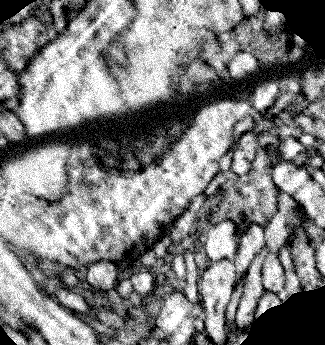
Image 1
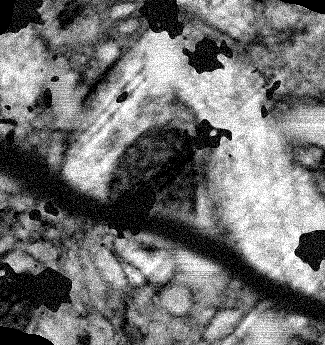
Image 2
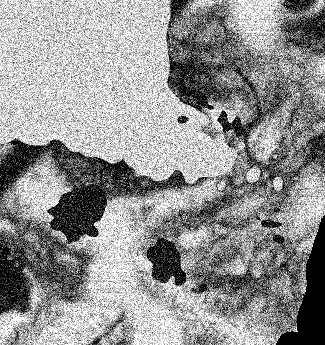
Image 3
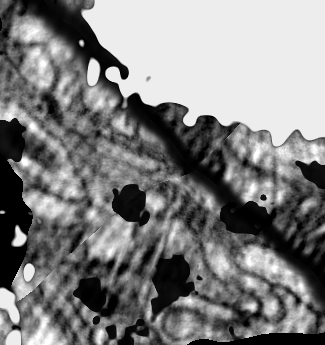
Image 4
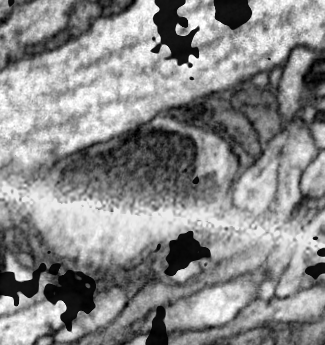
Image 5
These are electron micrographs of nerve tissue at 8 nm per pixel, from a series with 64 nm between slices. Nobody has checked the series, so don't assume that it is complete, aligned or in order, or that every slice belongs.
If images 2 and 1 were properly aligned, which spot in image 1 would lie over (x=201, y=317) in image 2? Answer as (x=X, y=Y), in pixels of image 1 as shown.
(x=231, y=38)

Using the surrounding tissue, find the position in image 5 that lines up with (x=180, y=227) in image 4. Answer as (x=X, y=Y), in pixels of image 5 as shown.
(x=152, y=292)

